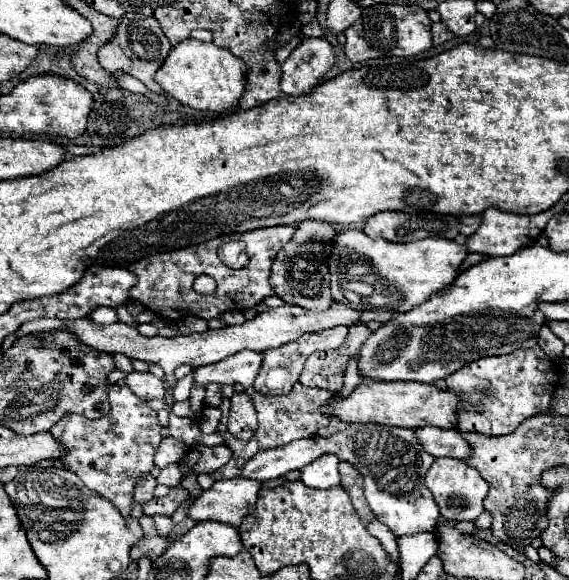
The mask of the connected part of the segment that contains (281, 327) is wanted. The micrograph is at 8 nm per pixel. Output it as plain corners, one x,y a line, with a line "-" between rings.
333,303
327,311
317,313
317,311
307,311
295,305
283,305
277,309
269,309
267,313
259,313
255,319
245,321
243,325
235,325
235,327
223,327
223,329
209,329
205,333
193,333
193,335
177,335
173,339
167,337
143,337
135,327
129,327
121,321
113,323
113,325
97,325
91,319
77,319
77,321
69,321
69,329
85,343
91,345
99,351
105,353
123,353
129,359
139,359
145,363
155,363
159,365
165,375
173,375
173,371
187,363
191,367
201,367
201,365
211,365
217,363
237,351
243,349
253,349
253,351
267,351
267,349
275,349
281,347
285,343
291,343
295,339
299,339
305,333
317,333
323,329
331,329
337,325
353,325
359,319
361,311
355,311
347,305
341,303

